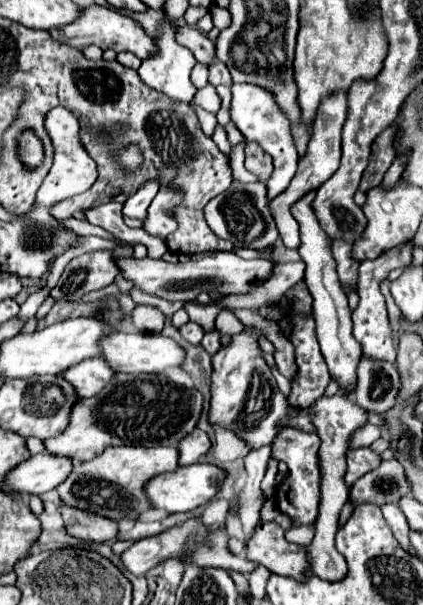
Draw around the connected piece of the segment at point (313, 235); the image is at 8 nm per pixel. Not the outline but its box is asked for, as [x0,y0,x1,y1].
[292,191,362,389]

